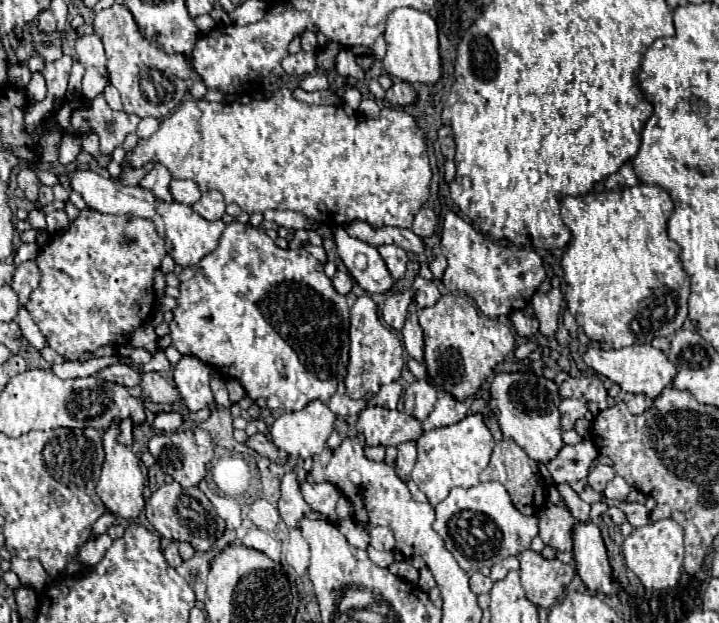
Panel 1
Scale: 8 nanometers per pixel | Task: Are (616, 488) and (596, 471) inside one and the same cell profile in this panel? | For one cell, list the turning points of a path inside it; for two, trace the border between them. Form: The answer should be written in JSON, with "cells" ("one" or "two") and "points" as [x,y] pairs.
{"cells":"two","points":[[603,493],[606,484],[610,480],[613,480],[617,475]]}

